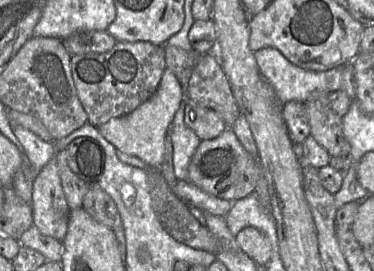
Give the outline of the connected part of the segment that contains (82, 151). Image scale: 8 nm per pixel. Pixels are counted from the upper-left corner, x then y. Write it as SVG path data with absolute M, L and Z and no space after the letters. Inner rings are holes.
M85 136L74 139L67 150L70 169L88 184L99 183L106 160L102 145Z

